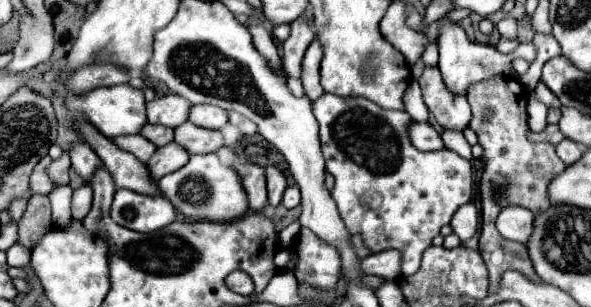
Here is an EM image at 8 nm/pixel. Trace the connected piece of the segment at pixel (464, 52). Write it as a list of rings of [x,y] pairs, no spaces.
[[[445,22],[445,26],[441,28],[439,40],[439,70],[443,74],[443,82],[449,88],[451,94],[455,96],[465,96],[467,88],[475,82],[493,78],[493,76],[511,76],[513,68],[511,62],[515,58],[532,59],[535,58],[535,47],[532,42],[521,43],[517,49],[510,54],[501,54],[497,52],[497,48],[491,45],[481,45],[476,42],[471,42],[465,34],[463,28],[459,28],[455,22]]]

